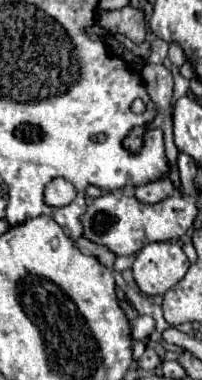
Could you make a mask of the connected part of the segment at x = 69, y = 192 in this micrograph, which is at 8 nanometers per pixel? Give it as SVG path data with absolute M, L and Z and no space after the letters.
M54 178L47 184L44 190L45 202L54 207L62 207L70 204L76 198L76 188L64 180L64 178Z

